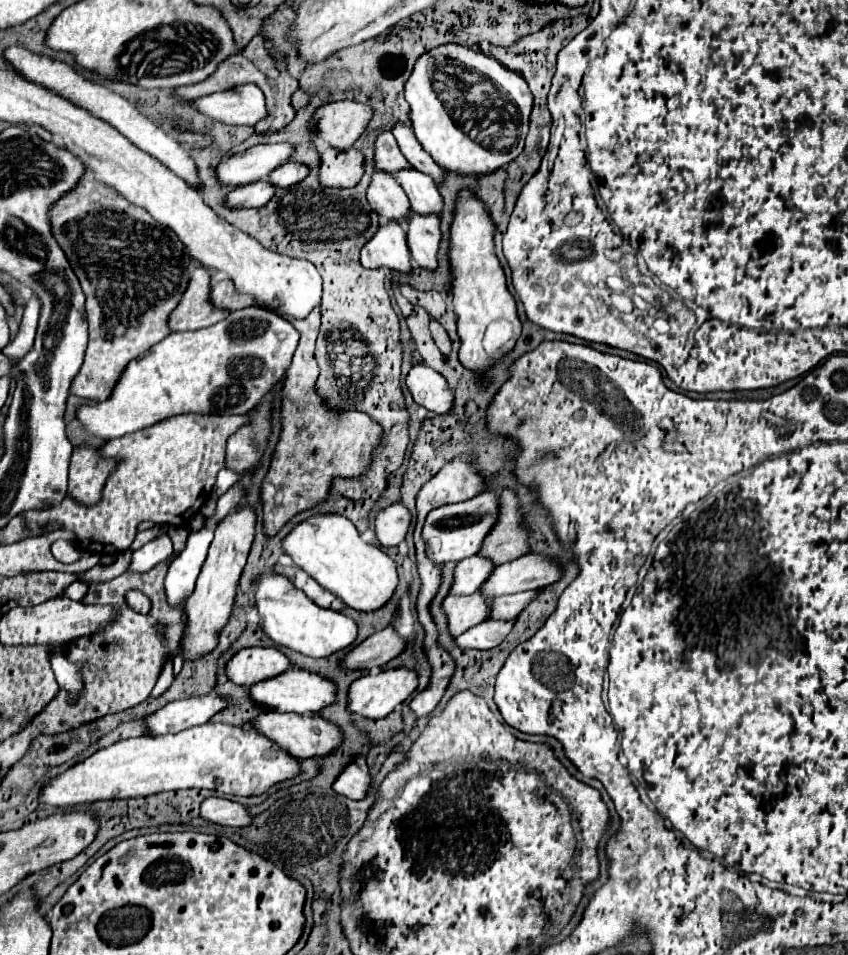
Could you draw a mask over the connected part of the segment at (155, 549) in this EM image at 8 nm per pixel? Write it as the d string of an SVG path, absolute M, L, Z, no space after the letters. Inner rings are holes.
M164 532L150 540L146 546L132 553L132 564L128 570L132 572L144 572L154 568L158 562L166 560L173 553L173 543L170 536Z

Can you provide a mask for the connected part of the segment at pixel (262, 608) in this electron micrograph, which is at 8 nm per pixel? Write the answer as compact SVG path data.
M266 572L260 578L260 586L256 588L256 610L264 618L264 622L260 624L262 630L276 644L310 658L326 658L336 652L342 652L350 648L358 638L358 626L350 616L316 606L288 578L274 572Z

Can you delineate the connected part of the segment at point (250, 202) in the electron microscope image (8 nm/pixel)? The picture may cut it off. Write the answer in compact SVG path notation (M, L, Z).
M266 178L260 182L252 182L230 190L226 204L230 208L260 208L268 202L268 198L272 198L274 192L276 192L276 186Z

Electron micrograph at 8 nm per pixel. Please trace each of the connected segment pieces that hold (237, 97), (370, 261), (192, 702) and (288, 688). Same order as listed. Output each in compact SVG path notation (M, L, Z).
M244 84L226 92L216 92L192 100L192 106L204 116L224 124L254 126L268 116L264 92L254 84Z
M394 220L382 224L376 236L362 248L360 262L364 268L388 268L398 272L410 272L412 256L406 242L406 228Z
M206 694L206 696L170 702L162 710L150 714L146 722L152 734L176 734L192 726L210 722L214 714L222 712L228 706L230 706L228 698L218 696L218 694L216 696Z
M288 670L286 674L280 674L276 678L258 682L250 686L250 698L258 704L262 704L266 710L276 712L296 712L296 714L308 714L308 712L320 712L336 702L336 684L320 674L308 672L308 670Z

